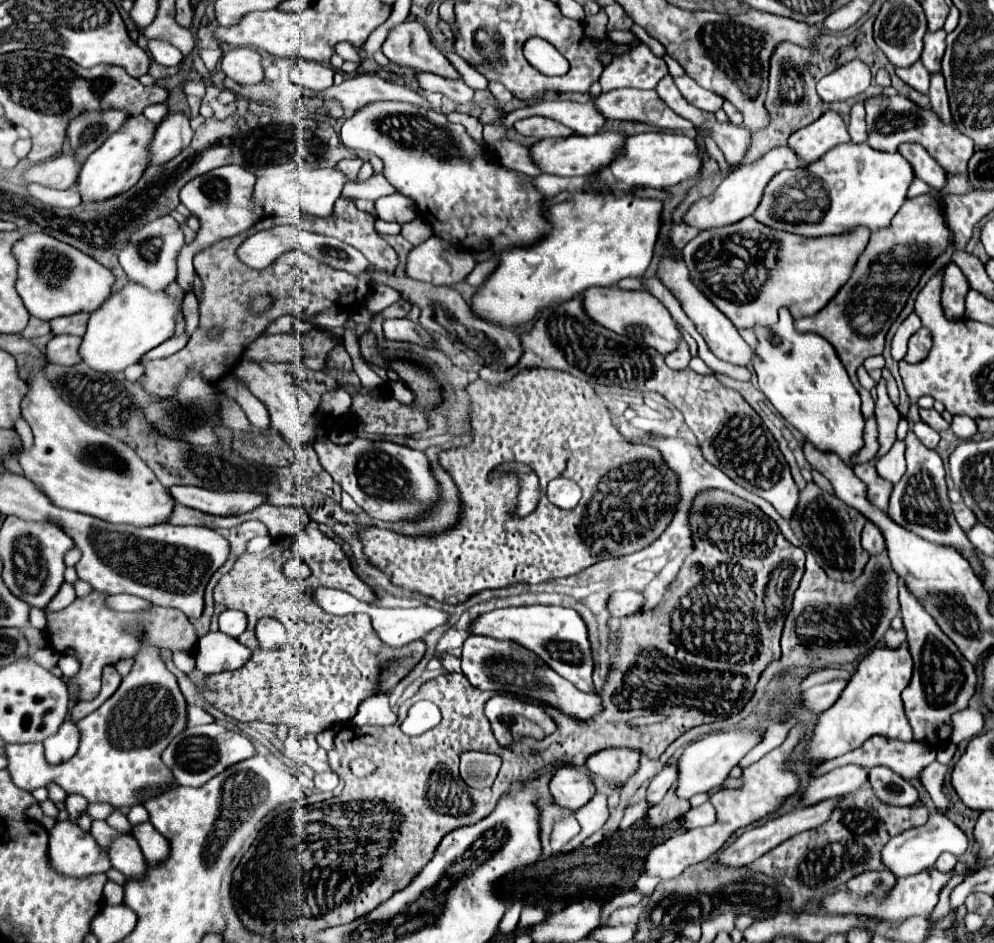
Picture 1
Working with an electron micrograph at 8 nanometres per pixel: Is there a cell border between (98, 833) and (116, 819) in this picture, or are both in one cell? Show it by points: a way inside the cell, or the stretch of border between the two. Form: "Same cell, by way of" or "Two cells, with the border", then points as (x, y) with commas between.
Two cells, with the border (106, 821), (111, 827), (114, 827), (115, 829), (122, 831), (123, 833)

